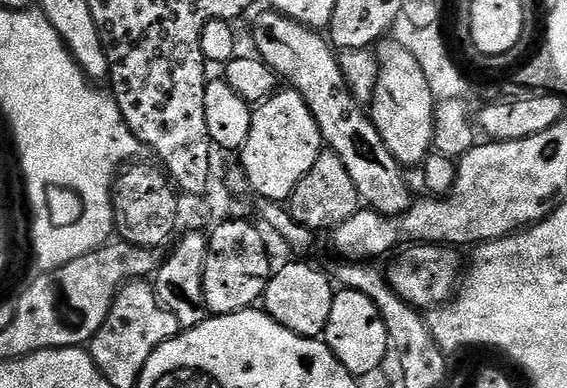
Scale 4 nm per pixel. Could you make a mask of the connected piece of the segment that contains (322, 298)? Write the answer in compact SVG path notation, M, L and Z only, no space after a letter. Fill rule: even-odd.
M292 259L289 265L284 265L273 272L268 280L268 286L262 298L262 308L280 325L285 325L303 337L323 338L326 323L330 323L330 307L334 307L334 281L320 269L312 265L303 265L303 260Z

